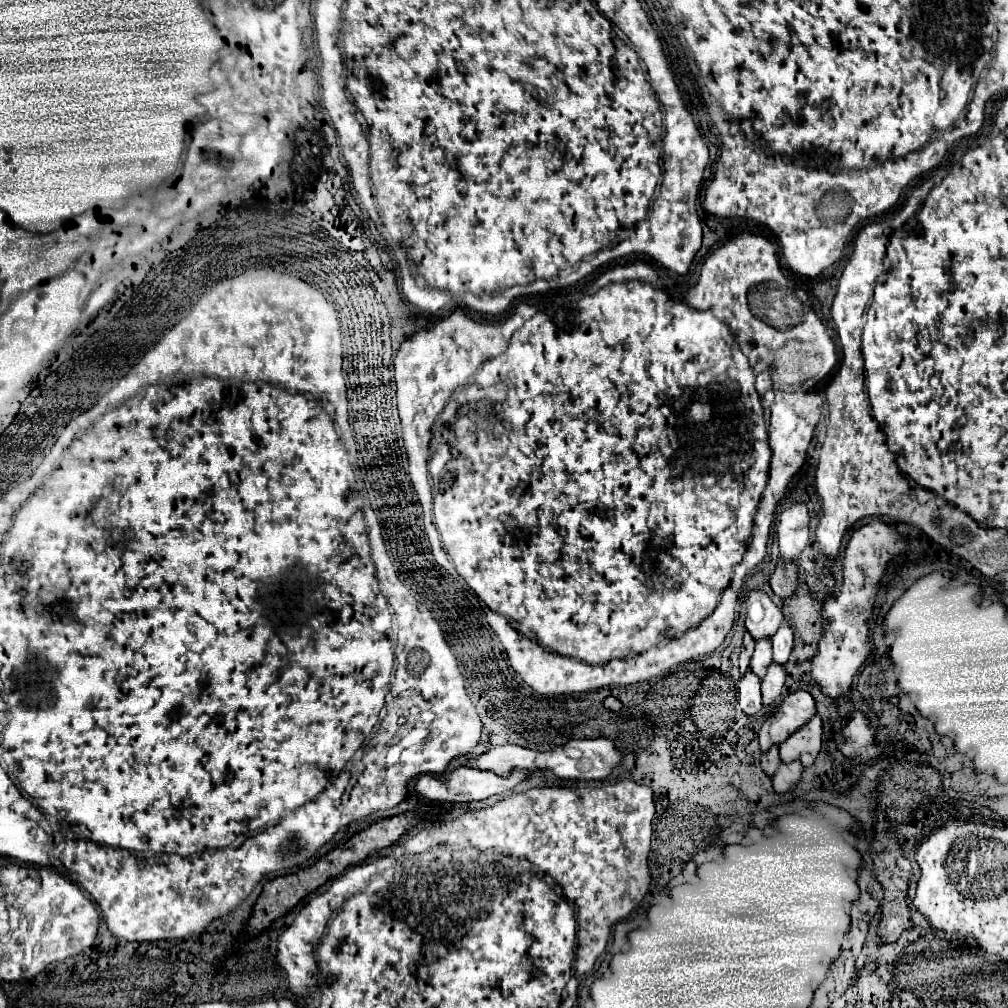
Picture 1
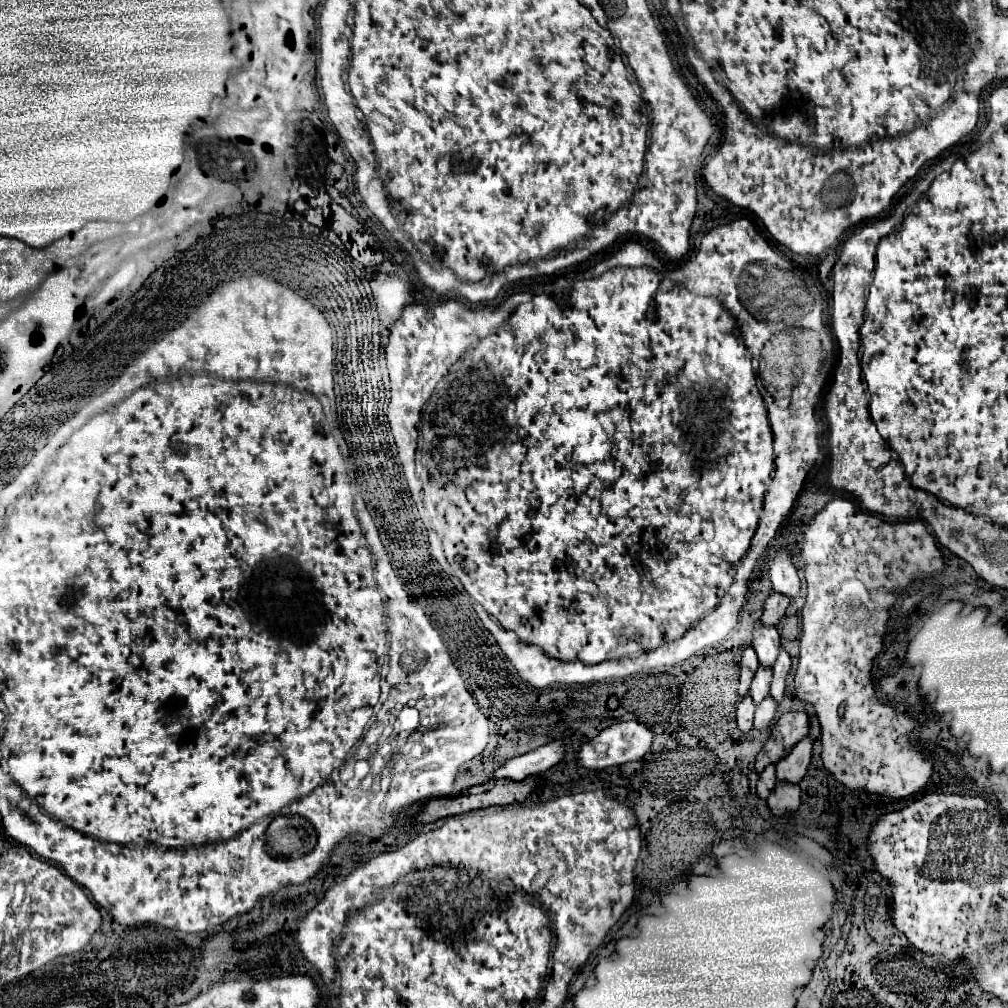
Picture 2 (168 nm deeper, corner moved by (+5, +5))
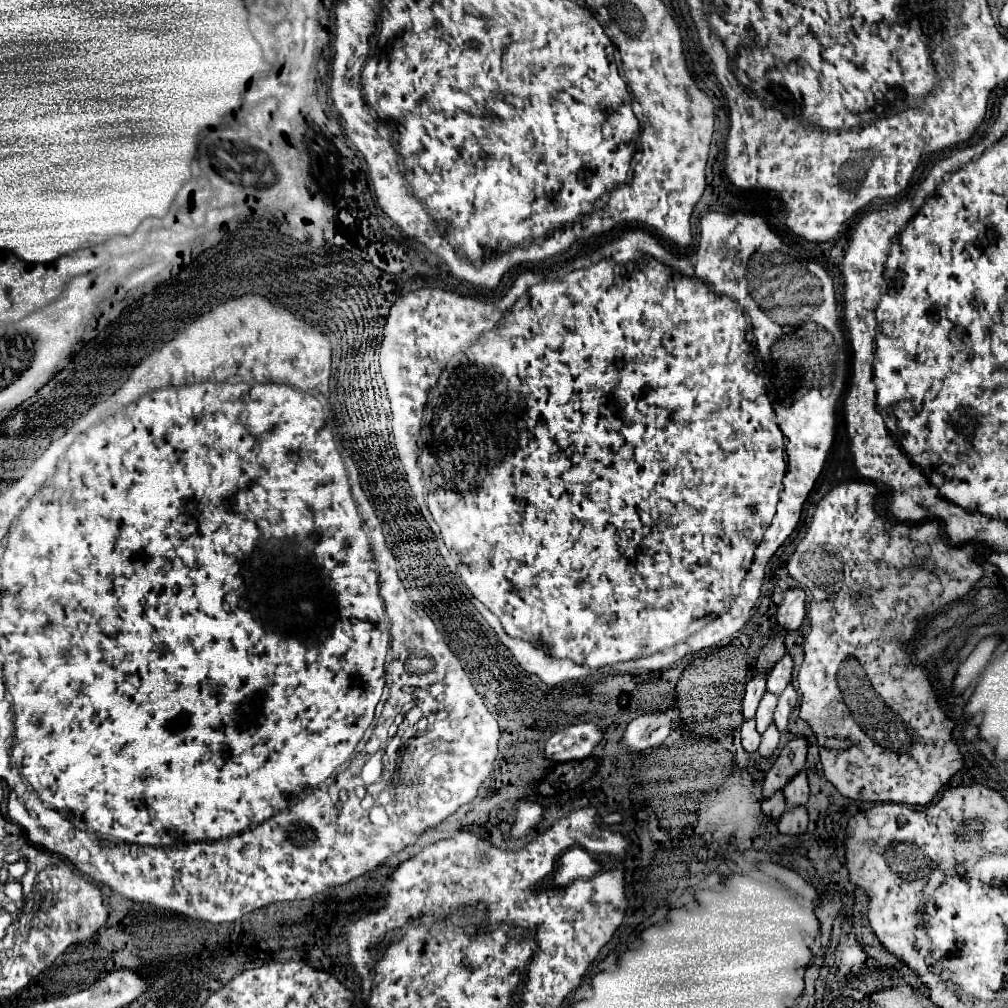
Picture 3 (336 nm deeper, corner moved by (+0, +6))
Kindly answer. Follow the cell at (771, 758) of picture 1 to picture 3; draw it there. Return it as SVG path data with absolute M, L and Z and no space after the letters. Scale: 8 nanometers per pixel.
M777 790L777 794L773 794L771 798L765 798L763 800L763 812L773 816L775 820L787 810L787 802L785 802L785 796L781 790Z

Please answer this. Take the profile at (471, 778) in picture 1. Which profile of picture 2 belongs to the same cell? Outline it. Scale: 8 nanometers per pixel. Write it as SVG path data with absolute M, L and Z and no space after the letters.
M554 739L548 741L546 745L510 759L506 765L502 765L498 771L494 771L494 779L506 777L506 779L514 779L514 781L522 781L530 775L538 775L548 771L550 767L554 767L556 763L560 763L566 755L566 743L562 739Z

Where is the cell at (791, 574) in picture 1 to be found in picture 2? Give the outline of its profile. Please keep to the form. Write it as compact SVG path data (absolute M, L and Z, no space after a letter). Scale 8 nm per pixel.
M772 591L772 595L768 597L768 601L764 605L764 615L762 615L760 621L764 625L768 625L768 627L776 627L784 619L788 605L790 605L790 599L788 597Z

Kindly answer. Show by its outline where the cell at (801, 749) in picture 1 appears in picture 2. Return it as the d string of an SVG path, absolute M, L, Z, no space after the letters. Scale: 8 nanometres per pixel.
M810 737L802 739L788 757L778 761L776 765L776 779L780 783L800 783L806 775L806 767L812 757L812 741Z

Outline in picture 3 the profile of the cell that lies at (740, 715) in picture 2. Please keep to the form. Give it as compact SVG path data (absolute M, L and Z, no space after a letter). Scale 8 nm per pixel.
M755 718L745 720L745 722L741 724L741 742L743 742L743 748L749 750L749 752L755 752L755 750L759 748L761 736L759 736L759 732L757 732Z

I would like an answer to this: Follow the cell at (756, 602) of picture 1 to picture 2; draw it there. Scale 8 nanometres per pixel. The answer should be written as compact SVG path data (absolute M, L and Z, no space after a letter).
M758 623L758 631L754 635L752 647L760 659L760 665L772 669L772 663L776 663L776 655L780 651L780 635L776 627L764 627Z

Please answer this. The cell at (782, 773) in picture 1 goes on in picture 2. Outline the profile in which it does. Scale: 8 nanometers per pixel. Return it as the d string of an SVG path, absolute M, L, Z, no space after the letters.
M778 783L774 793L768 797L768 807L776 817L796 813L800 807L800 787L792 783Z

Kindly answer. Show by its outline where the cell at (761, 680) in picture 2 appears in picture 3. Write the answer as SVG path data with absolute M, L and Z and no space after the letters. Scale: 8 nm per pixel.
M765 692L761 702L759 702L759 708L757 708L757 714L755 714L755 720L757 720L757 730L759 734L765 732L765 728L773 722L773 710L775 710L775 704L777 704L777 694L773 692Z

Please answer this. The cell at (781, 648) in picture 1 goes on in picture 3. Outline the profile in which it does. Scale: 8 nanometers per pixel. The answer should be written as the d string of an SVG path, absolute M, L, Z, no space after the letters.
M787 684L783 694L779 696L779 702L777 702L777 708L775 708L775 726L779 728L779 732L783 732L787 728L787 720L793 712L795 704L797 704L797 692L791 684Z

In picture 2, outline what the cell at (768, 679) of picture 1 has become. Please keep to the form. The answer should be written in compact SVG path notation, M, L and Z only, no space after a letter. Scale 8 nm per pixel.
M766 697L766 699L756 707L754 727L756 727L758 731L770 729L770 727L772 727L772 721L774 721L774 715L776 715L776 703L774 703L772 697Z

